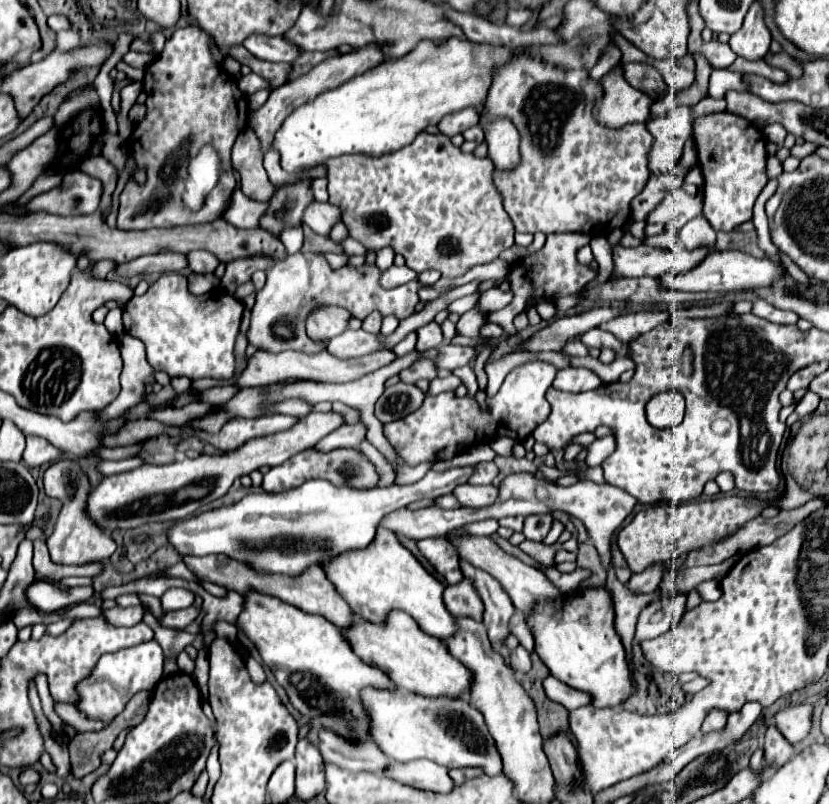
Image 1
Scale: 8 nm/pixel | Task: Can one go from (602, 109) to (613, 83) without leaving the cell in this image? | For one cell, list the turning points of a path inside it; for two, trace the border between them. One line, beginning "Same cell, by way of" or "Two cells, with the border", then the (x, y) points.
Same cell, by way of (612, 97)

